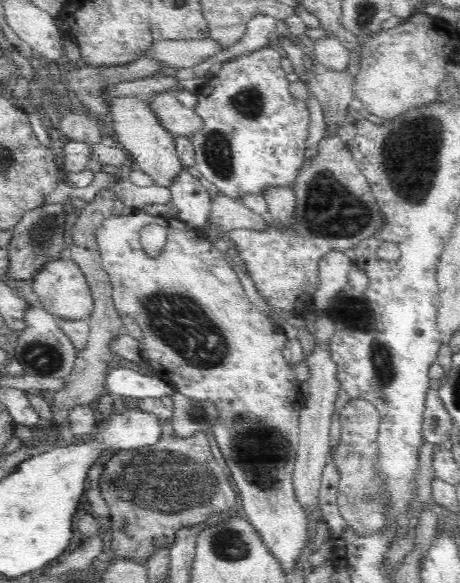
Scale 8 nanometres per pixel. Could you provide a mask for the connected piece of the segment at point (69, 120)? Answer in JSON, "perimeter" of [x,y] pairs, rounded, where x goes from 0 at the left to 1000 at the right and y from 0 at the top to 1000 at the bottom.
{"perimeter":[[[157,189],[150,197],[126,201],[122,216],[133,230],[146,232],[152,240],[207,247],[220,242],[213,211],[213,202],[204,197],[174,197]]]}

